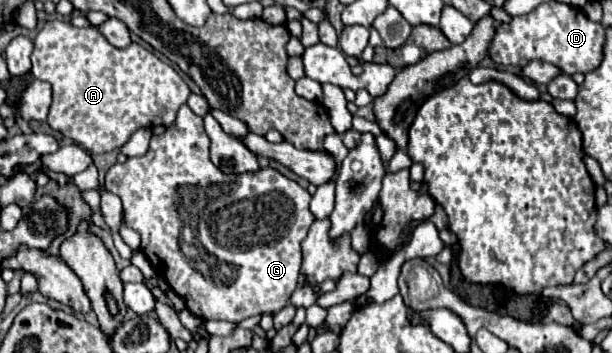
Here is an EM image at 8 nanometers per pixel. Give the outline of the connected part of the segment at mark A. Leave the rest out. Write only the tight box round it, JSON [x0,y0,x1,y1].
[31,20,191,154]

